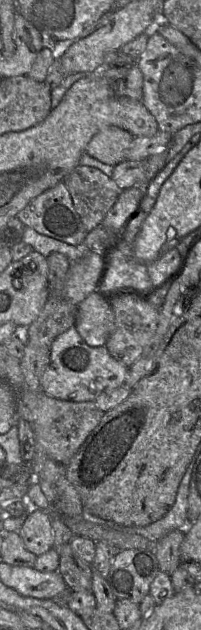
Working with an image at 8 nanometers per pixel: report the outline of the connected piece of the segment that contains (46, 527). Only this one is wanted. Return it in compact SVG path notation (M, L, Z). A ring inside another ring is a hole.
M35 509L26 517L20 531L27 550L36 556L42 555L54 547L54 533L51 518L46 511Z

